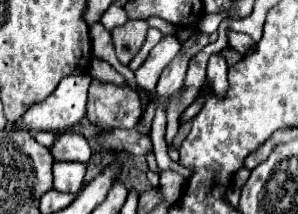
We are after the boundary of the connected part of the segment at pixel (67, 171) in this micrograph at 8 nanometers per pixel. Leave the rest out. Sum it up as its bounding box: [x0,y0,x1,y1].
[52,162,86,194]

